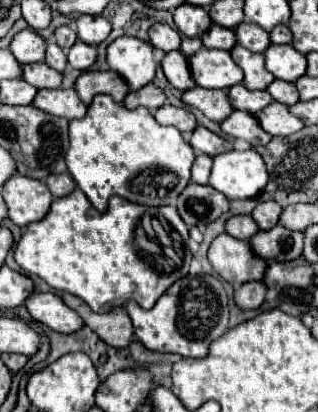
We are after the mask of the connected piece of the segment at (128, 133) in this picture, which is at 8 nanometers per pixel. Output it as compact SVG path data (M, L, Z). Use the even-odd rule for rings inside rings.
M96 95L86 117L70 121L68 173L100 213L108 209L112 195L146 207L176 205L178 195L190 183L192 163L190 143L174 127L160 127L146 107L130 111L108 95Z

